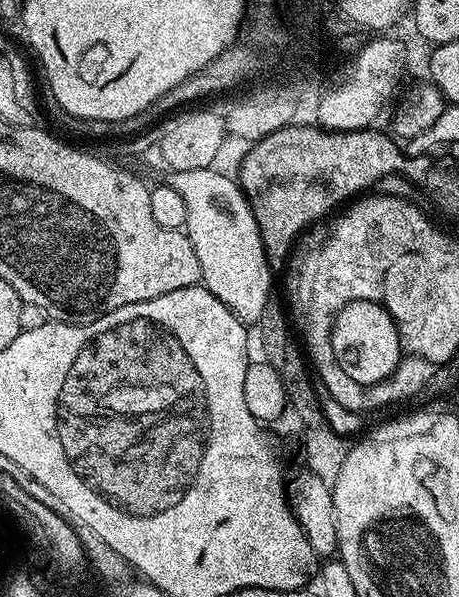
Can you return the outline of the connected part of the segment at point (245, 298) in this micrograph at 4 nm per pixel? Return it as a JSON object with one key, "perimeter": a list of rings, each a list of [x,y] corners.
{"perimeter":[[[209,168],[174,170],[167,176],[169,178],[166,178],[166,185],[174,188],[174,192],[181,193],[182,200],[186,203],[186,233],[194,248],[194,256],[198,256],[200,282],[211,294],[218,296],[218,300],[222,300],[222,304],[226,304],[226,308],[230,308],[230,312],[234,312],[234,316],[241,322],[245,324],[256,322],[273,297],[274,271],[266,260],[254,212],[246,200],[244,191],[240,189],[239,181],[222,176],[221,173]]]}

